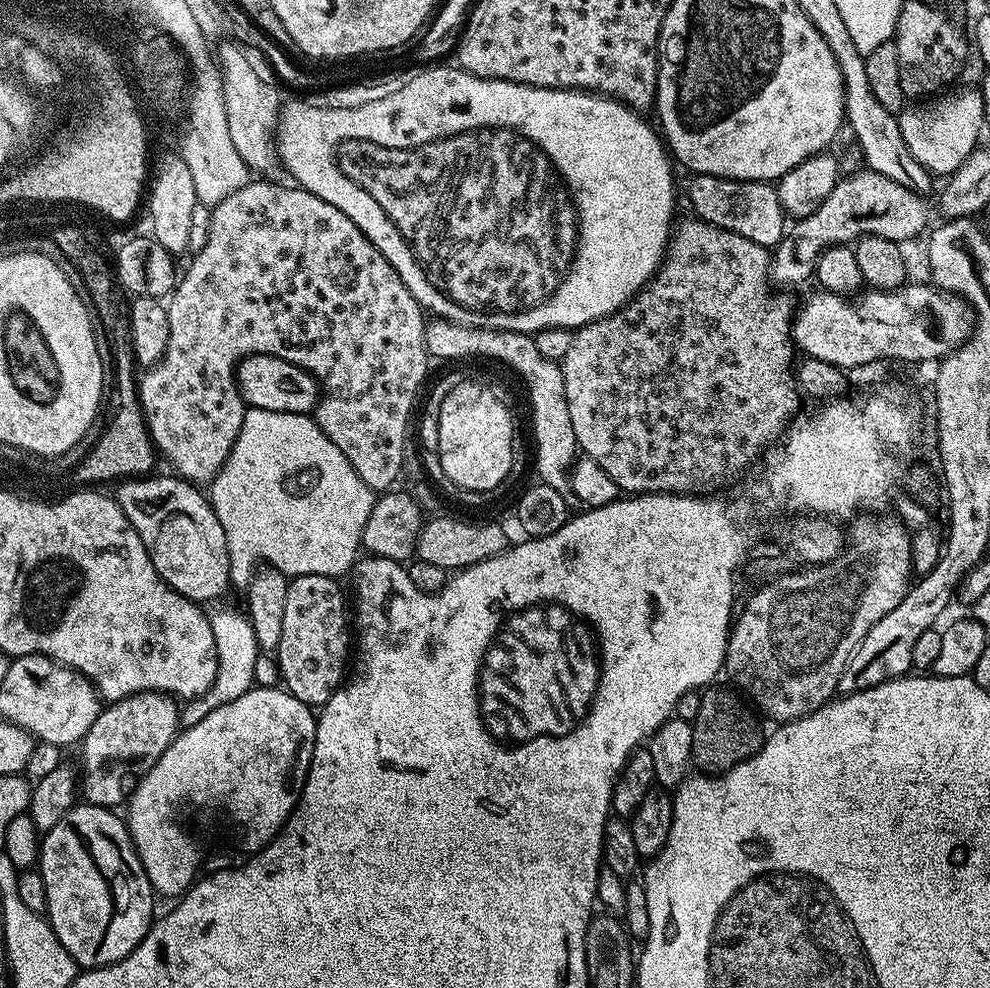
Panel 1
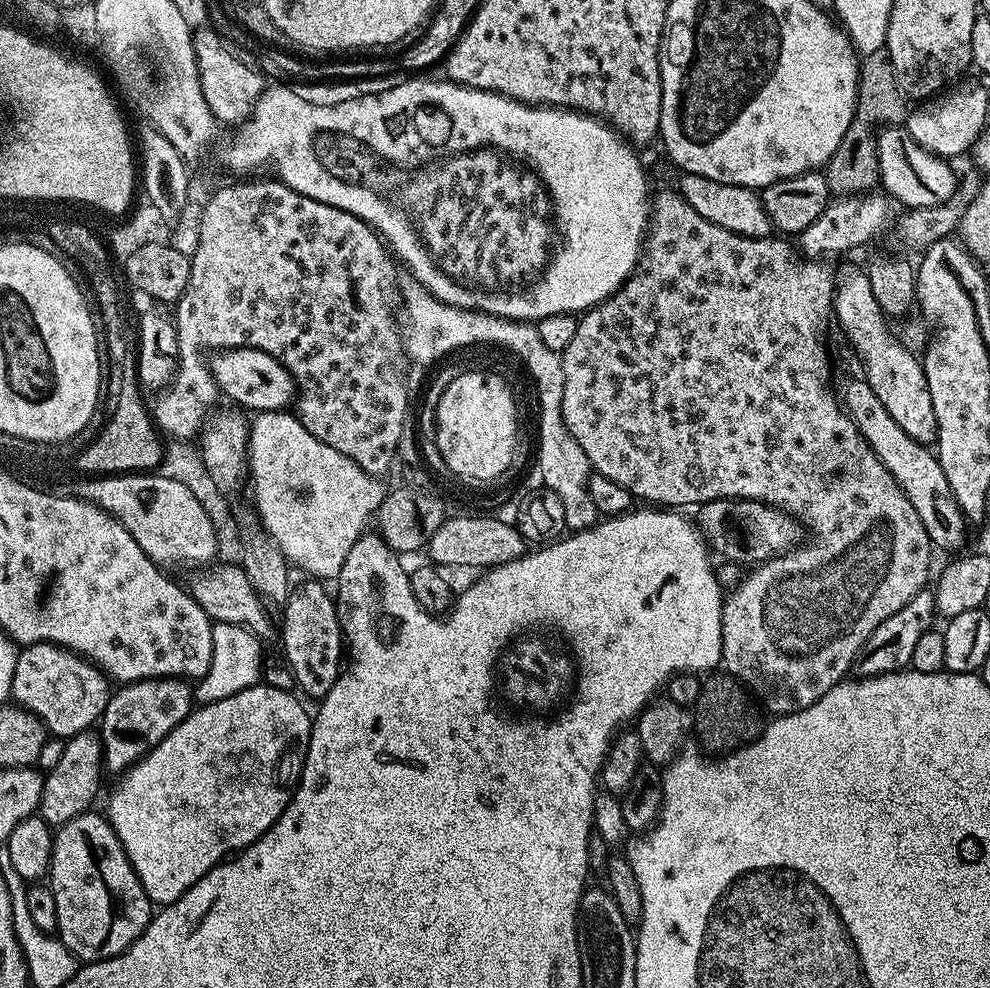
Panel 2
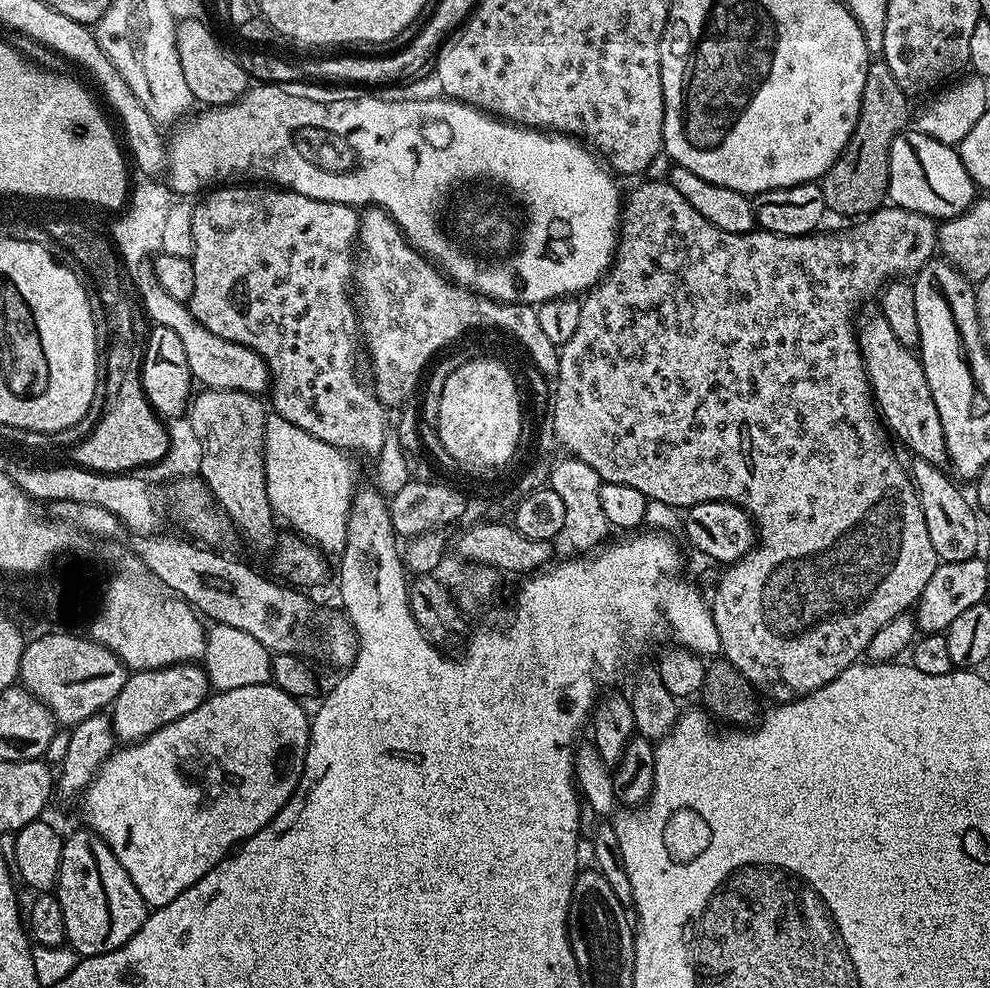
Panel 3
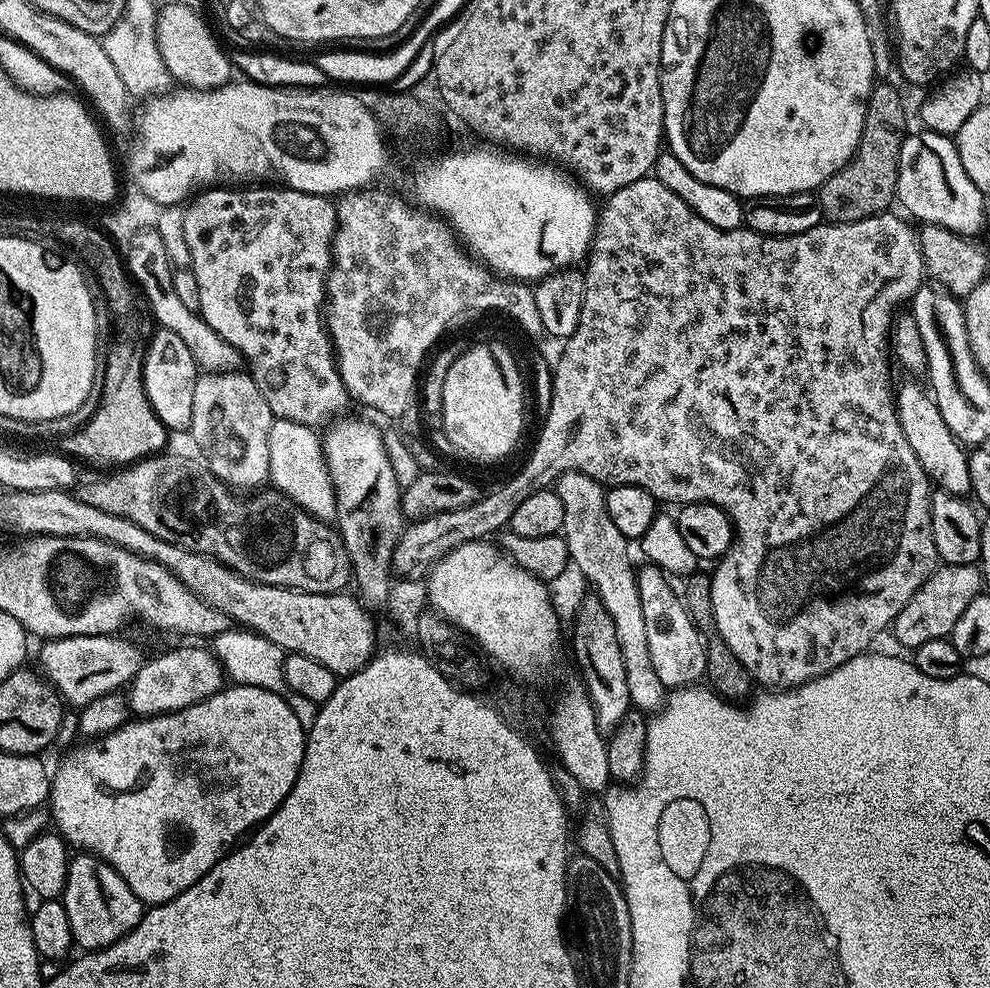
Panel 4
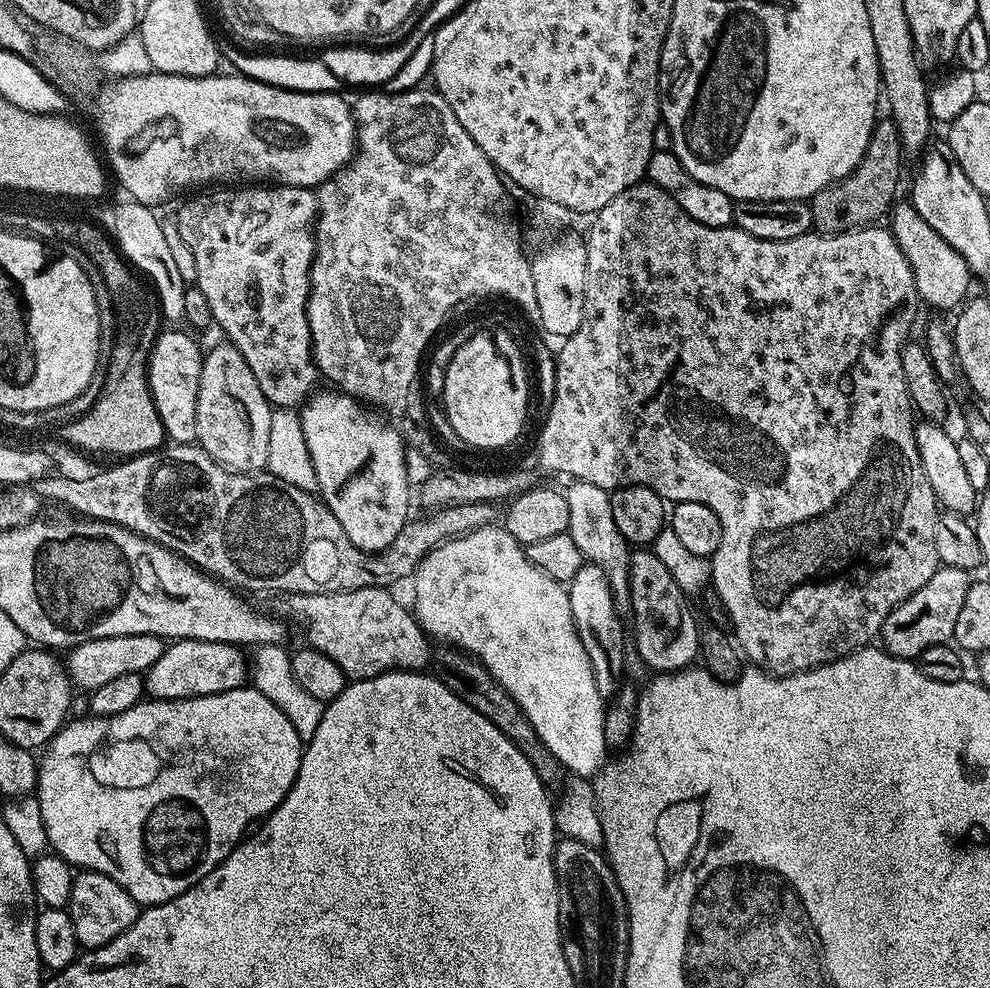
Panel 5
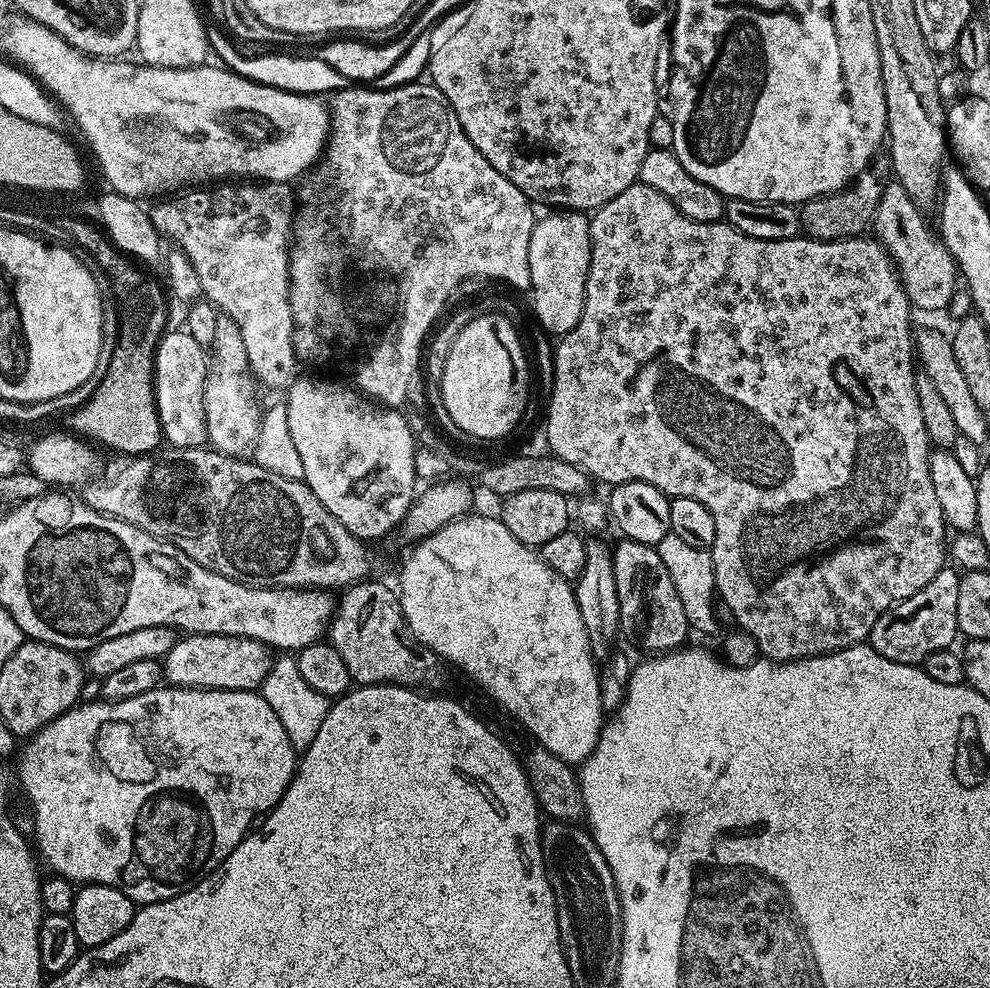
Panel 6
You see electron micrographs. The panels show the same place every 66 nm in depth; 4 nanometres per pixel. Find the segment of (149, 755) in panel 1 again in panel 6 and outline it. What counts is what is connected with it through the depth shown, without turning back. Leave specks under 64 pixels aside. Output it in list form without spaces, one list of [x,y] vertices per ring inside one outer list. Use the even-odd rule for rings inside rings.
[[[185,635],[162,661],[162,676],[177,688],[217,688],[227,692],[250,692],[259,689],[272,668],[274,656],[268,645],[241,636]]]

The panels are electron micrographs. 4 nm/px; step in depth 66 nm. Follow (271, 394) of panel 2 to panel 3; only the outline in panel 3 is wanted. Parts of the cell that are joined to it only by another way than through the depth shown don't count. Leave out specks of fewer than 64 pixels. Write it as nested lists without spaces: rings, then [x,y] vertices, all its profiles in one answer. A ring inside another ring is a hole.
[[[151,263],[139,264],[133,272],[132,284],[140,297],[145,315],[157,327],[173,330],[174,334],[178,335],[186,353],[187,365],[190,366],[192,377],[197,383],[202,382],[203,387],[213,391],[236,391],[259,396],[269,389],[271,376],[268,364],[254,349],[210,333],[210,330],[193,318],[185,303],[172,298],[162,288]]]

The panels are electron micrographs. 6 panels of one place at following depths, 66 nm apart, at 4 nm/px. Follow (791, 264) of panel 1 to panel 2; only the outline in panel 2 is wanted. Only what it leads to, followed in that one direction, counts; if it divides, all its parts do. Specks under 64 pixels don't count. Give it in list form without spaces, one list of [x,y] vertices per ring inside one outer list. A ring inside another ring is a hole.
[[[875,191],[865,192],[858,196],[841,196],[833,199],[822,210],[822,214],[806,230],[798,234],[798,248],[808,258],[832,258],[835,252],[852,252],[863,244],[871,242],[875,236],[880,236],[884,231],[893,227],[897,219],[897,205],[891,196],[879,194]]]

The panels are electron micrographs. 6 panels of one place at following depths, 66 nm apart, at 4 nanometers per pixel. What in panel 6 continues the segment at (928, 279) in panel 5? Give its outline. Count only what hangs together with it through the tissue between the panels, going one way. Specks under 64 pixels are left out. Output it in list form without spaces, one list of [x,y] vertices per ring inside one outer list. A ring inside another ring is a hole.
[[[885,183],[882,202],[878,202],[878,210],[874,221],[874,236],[888,252],[888,257],[900,273],[900,281],[908,295],[908,302],[913,309],[924,312],[940,312],[952,300],[958,284],[956,260],[948,252],[944,241],[924,221],[925,213],[906,194],[901,184]]]

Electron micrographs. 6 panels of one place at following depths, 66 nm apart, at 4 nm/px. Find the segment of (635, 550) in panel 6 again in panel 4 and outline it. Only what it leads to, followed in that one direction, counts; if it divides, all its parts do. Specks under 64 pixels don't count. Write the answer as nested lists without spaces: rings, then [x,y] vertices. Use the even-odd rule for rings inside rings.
[[[648,562],[637,571],[636,585],[638,598],[642,602],[642,619],[646,624],[646,647],[650,650],[650,666],[654,666],[658,679],[665,690],[675,690],[695,685],[705,679],[707,646],[705,637],[700,634],[685,608],[685,603],[679,591],[672,589],[673,581],[655,564]]]

